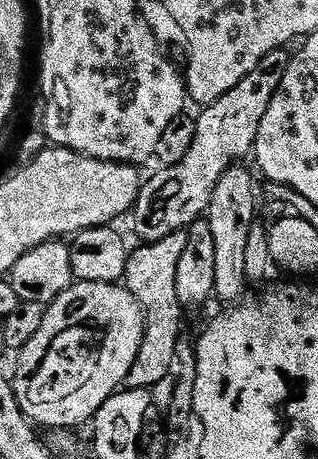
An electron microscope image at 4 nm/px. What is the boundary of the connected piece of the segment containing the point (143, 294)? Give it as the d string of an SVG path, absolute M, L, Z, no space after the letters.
M177 230L157 242L146 242L130 253L125 265L123 285L135 296L145 314L145 339L141 342L139 356L127 376L125 386L130 390L149 390L161 381L169 378L171 356L175 354L181 335L181 313L183 307L177 289L175 276L179 268L179 256L183 256L183 248L187 248L187 233Z

